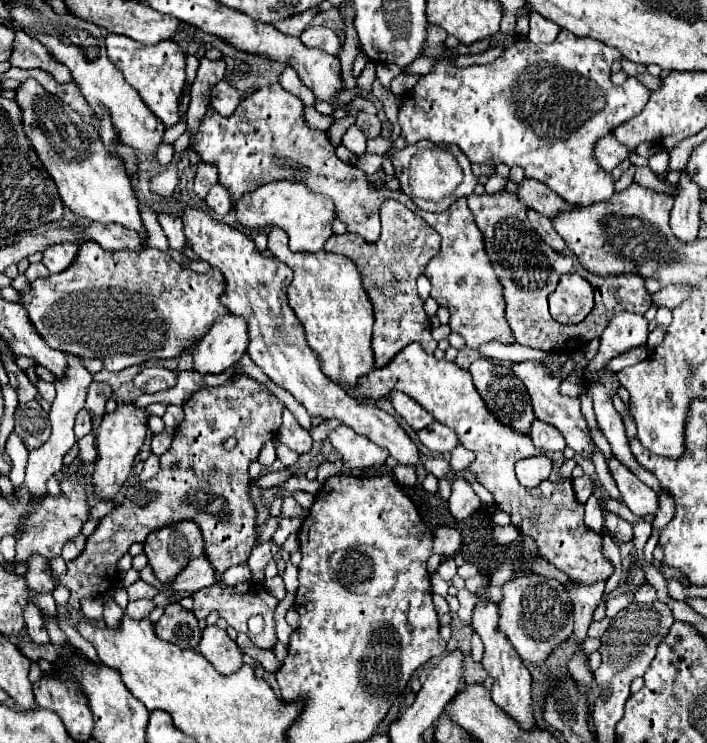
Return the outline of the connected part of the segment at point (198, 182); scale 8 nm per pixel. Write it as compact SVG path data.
M198 163L196 177L194 177L194 193L200 199L204 199L210 187L216 183L218 183L218 169L214 169L214 165L210 163Z

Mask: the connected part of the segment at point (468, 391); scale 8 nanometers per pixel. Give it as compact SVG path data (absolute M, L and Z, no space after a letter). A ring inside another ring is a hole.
M408 345L406 349L398 351L398 355L388 365L382 369L372 369L368 375L364 375L364 383L356 385L354 397L378 401L380 397L390 397L394 389L412 397L418 405L432 413L436 421L456 429L460 443L476 453L476 461L470 465L470 471L476 473L478 481L494 495L496 505L512 517L512 525L518 527L522 535L528 535L536 541L538 553L548 563L584 585L606 581L612 575L614 567L600 551L602 535L590 531L584 525L584 505L576 501L572 481L562 481L562 477L558 477L558 469L564 463L562 453L552 455L554 465L546 481L532 489L522 487L516 479L514 463L538 455L540 451L532 445L530 437L510 433L506 425L498 425L498 421L490 417L490 411L486 405L482 405L482 397L478 397L468 371L446 359L438 361L434 355L426 355L420 345Z

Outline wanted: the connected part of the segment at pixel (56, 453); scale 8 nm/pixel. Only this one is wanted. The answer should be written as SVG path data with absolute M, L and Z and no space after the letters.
M68 355L68 361L70 361L70 369L68 369L68 375L66 379L62 381L56 381L56 399L52 403L52 409L50 409L50 423L52 423L52 435L50 439L38 447L36 451L30 453L28 457L28 467L26 467L26 487L30 489L30 493L40 499L42 495L46 495L46 479L54 477L62 465L64 465L64 455L70 451L70 447L76 443L76 435L72 431L74 427L74 419L76 419L76 413L80 409L84 409L84 399L86 399L86 389L88 385L92 383L92 375L84 369L80 357L70 357Z

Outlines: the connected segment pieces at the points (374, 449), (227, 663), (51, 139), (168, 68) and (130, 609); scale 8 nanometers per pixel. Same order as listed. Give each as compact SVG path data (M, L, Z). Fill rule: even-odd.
M340 425L328 433L328 441L342 455L348 469L364 469L382 465L388 459L388 451L374 445L368 437L354 433L350 427Z
M212 625L202 631L198 651L214 665L222 675L232 675L242 667L242 649L226 635L224 629Z
M36 79L24 81L16 91L22 109L22 125L34 151L54 179L62 203L78 217L98 223L118 223L126 229L138 231L146 241L148 233L140 219L138 199L130 187L130 177L122 169L122 161L106 151L100 135L82 117L64 105L56 95L50 95Z
M110 33L106 37L106 49L110 61L124 73L126 81L138 89L148 109L160 117L166 127L178 123L178 97L186 83L186 59L180 43L162 41L162 45L142 45L138 41L130 41L130 37Z
M130 601L126 607L126 613L134 619L142 619L142 617L148 617L154 607L156 605L152 601Z

